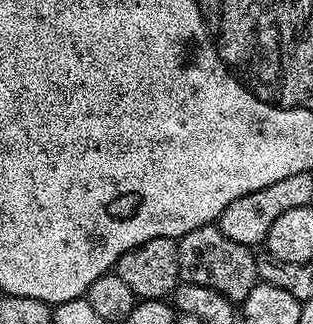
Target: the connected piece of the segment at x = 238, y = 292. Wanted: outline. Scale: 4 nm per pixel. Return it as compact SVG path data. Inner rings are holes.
M217 225L192 229L192 233L177 240L177 245L178 269L185 282L216 289L216 293L224 293L236 305L241 305L259 282L255 252L240 245L240 241L232 241L232 237L224 237Z

